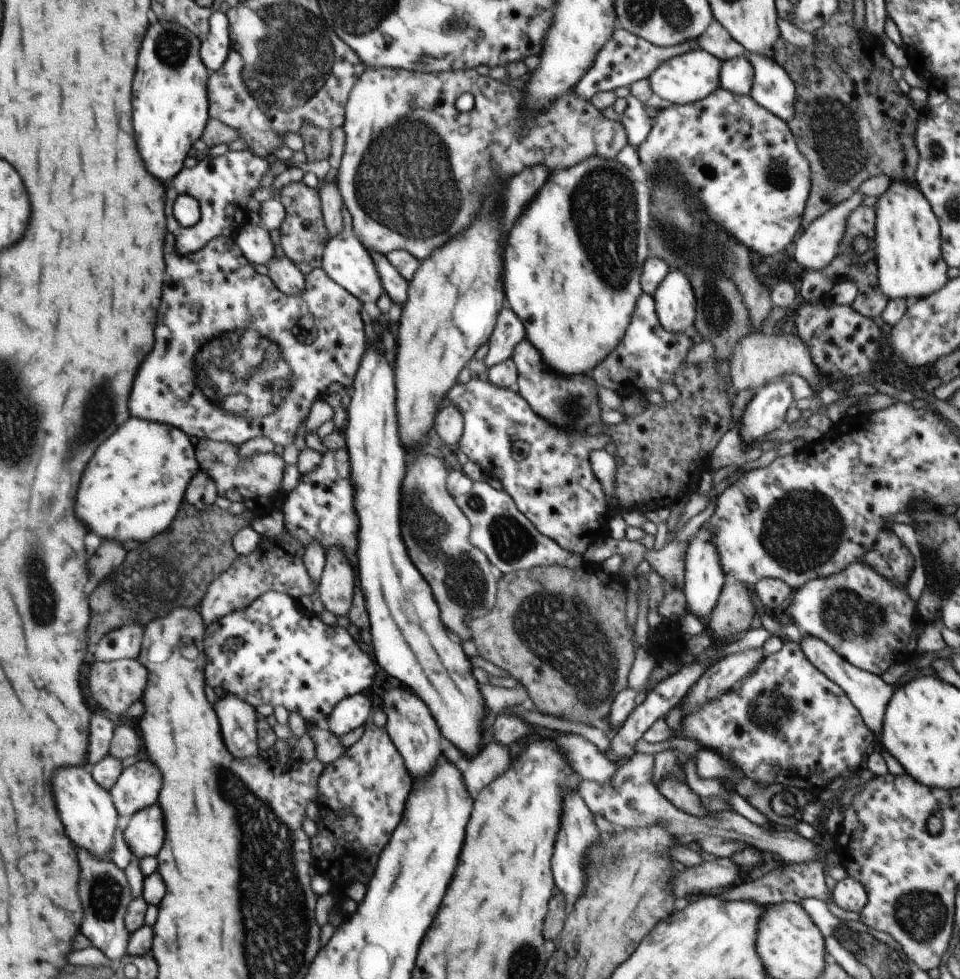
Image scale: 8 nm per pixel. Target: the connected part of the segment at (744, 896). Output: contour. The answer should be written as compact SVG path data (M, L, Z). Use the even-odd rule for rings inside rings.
M818 858L806 864L783 864L780 870L772 870L753 882L738 881L732 887L719 892L718 895L722 896L722 900L754 900L756 904L762 904L762 906L782 904L782 902L801 903L806 898L818 898L828 904L830 912L839 920L859 921L861 919L859 913L846 911L832 902L832 894L825 882L824 864L825 862Z

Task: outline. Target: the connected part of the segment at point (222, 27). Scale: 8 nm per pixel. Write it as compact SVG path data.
M216 10L209 21L209 36L201 42L201 60L211 72L219 71L232 51L229 26L226 14Z

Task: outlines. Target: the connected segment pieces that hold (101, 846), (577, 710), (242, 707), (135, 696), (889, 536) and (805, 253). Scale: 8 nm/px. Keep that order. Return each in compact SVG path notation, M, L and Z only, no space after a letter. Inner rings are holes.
M62 768L62 772L54 776L54 796L58 796L58 812L62 812L62 824L66 824L66 832L70 832L70 840L74 840L76 848L86 849L92 856L108 860L113 853L114 834L120 814L112 794L98 785L91 768Z
M588 563L587 566L583 565L580 568L565 568L556 564L555 567L533 567L529 570L512 572L508 575L498 575L494 608L490 610L487 616L470 621L469 628L471 629L472 642L475 644L476 650L478 650L478 656L509 672L510 676L519 680L520 686L526 689L538 712L570 721L577 720L595 727L609 716L614 698L618 695L618 692L622 692L622 690L629 687L628 676L630 668L634 664L638 645L635 642L634 628L630 628L628 616L626 616L627 594L628 587L625 582L615 581L612 576L603 571L600 563Z
M228 695L220 698L218 716L222 716L222 732L226 736L226 748L236 758L250 759L258 753L256 744L256 710L240 697Z
M125 659L92 662L88 686L100 708L124 716L142 698L148 672L141 661Z
M890 529L881 532L875 546L872 547L869 552L866 552L864 557L860 558L857 562L868 564L868 566L874 568L878 574L882 574L884 578L892 580L896 586L900 586L900 588L904 589L907 589L907 584L914 569L914 556L910 554L910 550L906 548L902 540Z
M856 190L848 199L836 205L829 212L823 213L817 220L814 220L793 243L791 247L793 260L796 260L806 271L823 271L825 267L828 267L830 262L838 255L840 240L846 234L846 220L850 216L850 212L853 212L860 204L863 204L863 200L864 194L860 190Z

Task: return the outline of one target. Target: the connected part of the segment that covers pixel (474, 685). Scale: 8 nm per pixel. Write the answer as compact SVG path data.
M376 333L374 343L366 342L366 352L360 360L358 372L354 376L354 394L347 404L347 420L343 428L346 440L346 450L349 455L354 484L354 508L358 514L358 582L362 590L369 617L372 646L377 664L390 676L398 678L410 690L414 690L430 708L434 720L438 722L440 732L460 750L470 756L480 754L482 742L482 720L486 716L484 698L480 694L478 682L472 676L472 664L462 650L461 642L455 637L450 638L450 632L444 628L440 620L440 610L432 598L430 586L416 570L412 560L408 558L406 546L402 542L400 530L400 498L402 498L402 480L406 472L406 452L400 444L400 432L396 424L396 388L394 388L394 372L386 362L382 341Z

